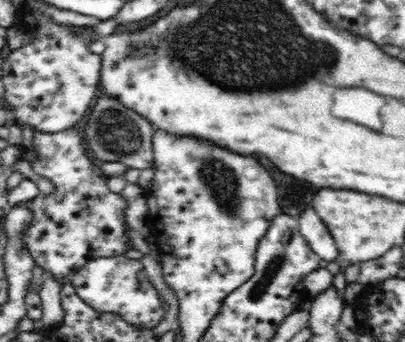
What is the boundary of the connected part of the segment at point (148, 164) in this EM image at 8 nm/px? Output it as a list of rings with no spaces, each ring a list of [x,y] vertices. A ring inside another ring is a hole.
[[[101,96],[93,109],[87,125],[83,128],[82,134],[86,142],[87,152],[90,156],[100,162],[121,162],[127,168],[145,170],[154,167],[152,135],[155,128],[145,117],[127,108],[115,98]]]

